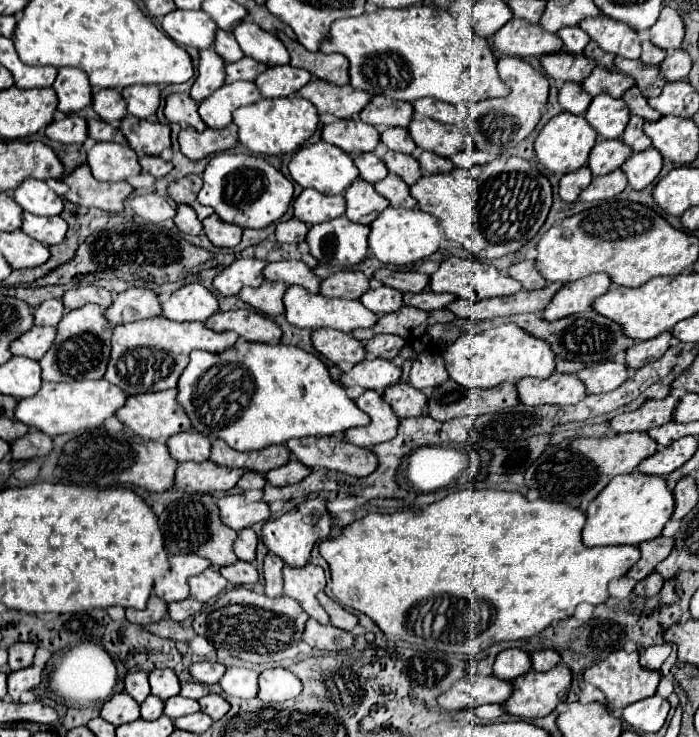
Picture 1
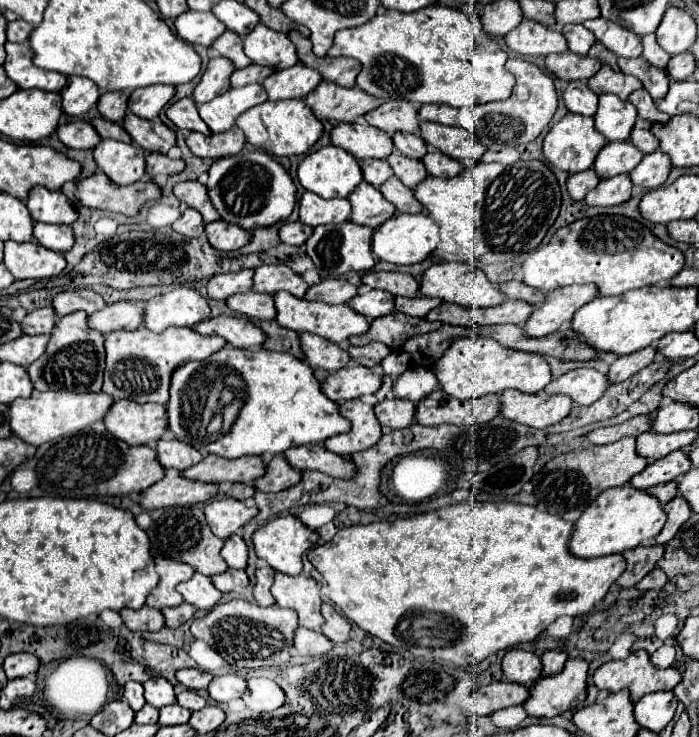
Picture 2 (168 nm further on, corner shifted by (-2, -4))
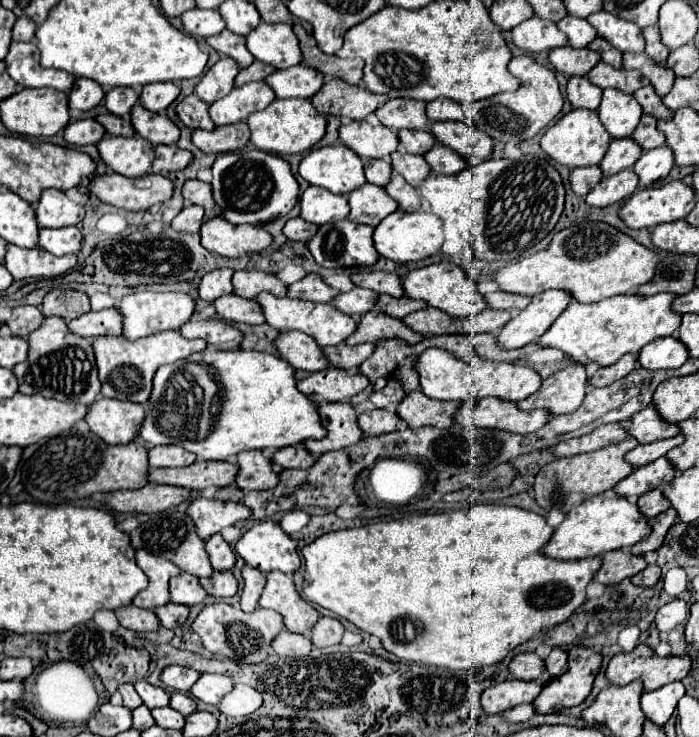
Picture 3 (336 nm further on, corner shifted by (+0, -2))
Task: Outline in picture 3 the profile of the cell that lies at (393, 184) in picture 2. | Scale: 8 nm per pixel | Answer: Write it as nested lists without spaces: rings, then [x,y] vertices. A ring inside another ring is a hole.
[[[393,173],[393,175],[391,175],[391,181],[389,181],[387,187],[385,187],[385,191],[387,191],[389,197],[393,197],[393,199],[399,203],[401,209],[405,209],[405,211],[409,211],[409,213],[411,213],[411,211],[419,211],[421,199],[419,199],[419,195],[417,195],[417,189],[413,189],[401,175]]]

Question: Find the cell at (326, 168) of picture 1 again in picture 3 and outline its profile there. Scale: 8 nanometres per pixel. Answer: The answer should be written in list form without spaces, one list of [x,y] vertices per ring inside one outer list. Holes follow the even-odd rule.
[[[345,145],[313,149],[303,157],[299,175],[309,185],[321,185],[331,193],[351,193],[365,183],[363,161]]]

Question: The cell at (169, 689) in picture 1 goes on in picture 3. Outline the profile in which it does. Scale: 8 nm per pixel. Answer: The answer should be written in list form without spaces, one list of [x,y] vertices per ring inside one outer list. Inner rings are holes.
[[[139,681],[139,683],[135,683],[135,691],[139,693],[139,697],[143,699],[143,703],[149,709],[169,705],[169,693],[165,689],[159,689],[157,685],[151,685],[147,681]]]

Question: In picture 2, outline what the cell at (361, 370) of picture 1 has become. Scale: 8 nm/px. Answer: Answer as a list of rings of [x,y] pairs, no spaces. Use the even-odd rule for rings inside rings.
[[[349,365],[345,369],[329,373],[329,377],[321,383],[323,393],[335,403],[375,393],[379,387],[381,377],[373,375],[367,367],[361,365]]]

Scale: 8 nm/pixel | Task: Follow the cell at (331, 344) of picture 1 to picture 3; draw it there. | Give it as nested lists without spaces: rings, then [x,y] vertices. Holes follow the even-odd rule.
[[[285,331],[275,339],[275,347],[279,355],[291,363],[295,369],[305,369],[309,373],[321,371],[329,367],[329,359],[325,357],[323,349],[315,343],[313,337],[305,335],[303,331]]]

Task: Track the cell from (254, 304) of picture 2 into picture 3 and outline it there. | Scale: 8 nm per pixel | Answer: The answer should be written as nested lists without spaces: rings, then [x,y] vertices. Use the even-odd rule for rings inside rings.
[[[231,293],[231,295],[217,299],[213,305],[219,317],[229,323],[249,323],[249,325],[265,323],[263,309],[255,299],[245,299],[245,297]]]

